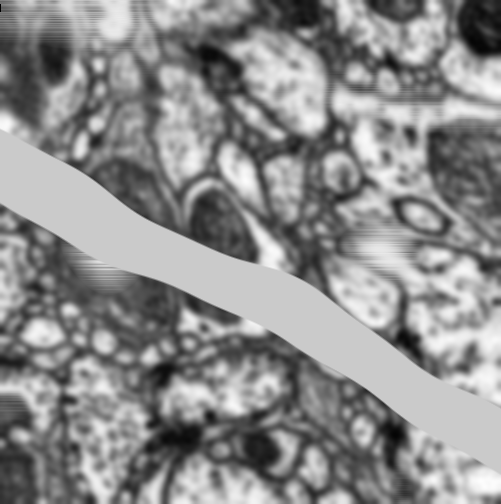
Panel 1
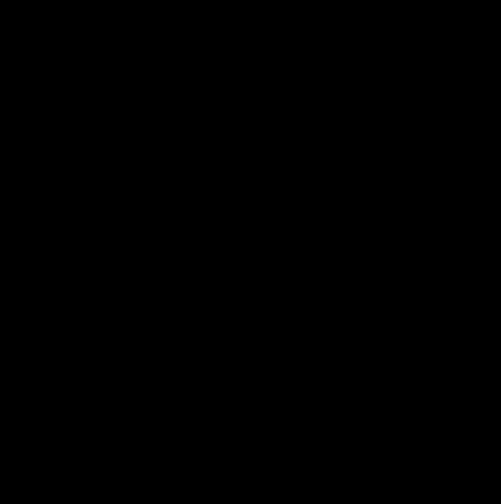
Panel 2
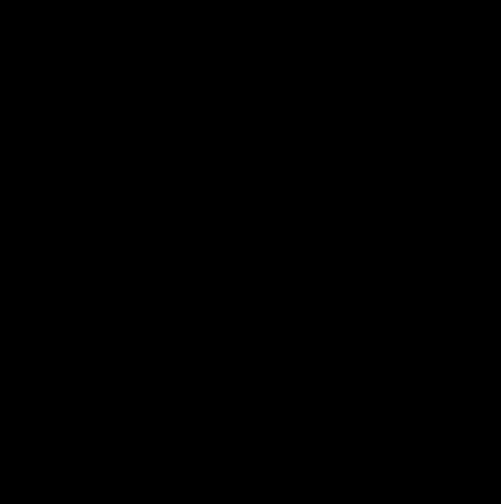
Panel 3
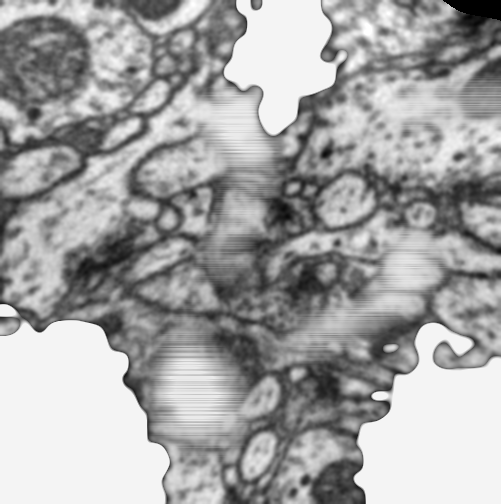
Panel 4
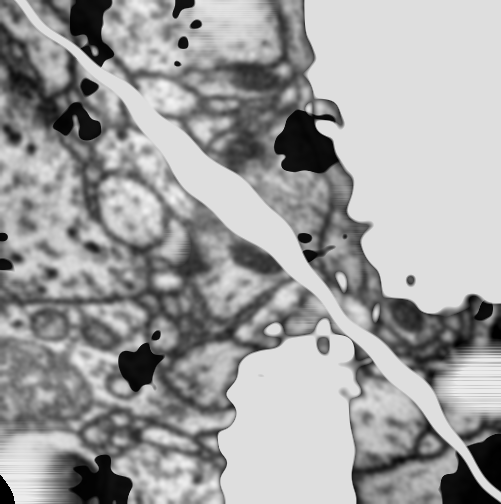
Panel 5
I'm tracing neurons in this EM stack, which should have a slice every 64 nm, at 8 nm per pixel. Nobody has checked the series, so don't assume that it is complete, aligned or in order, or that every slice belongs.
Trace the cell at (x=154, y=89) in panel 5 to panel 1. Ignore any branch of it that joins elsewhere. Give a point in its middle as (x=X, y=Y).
(x=314, y=467)

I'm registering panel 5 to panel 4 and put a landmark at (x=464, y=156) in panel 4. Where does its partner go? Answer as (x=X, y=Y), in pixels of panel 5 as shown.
(x=10, y=132)

